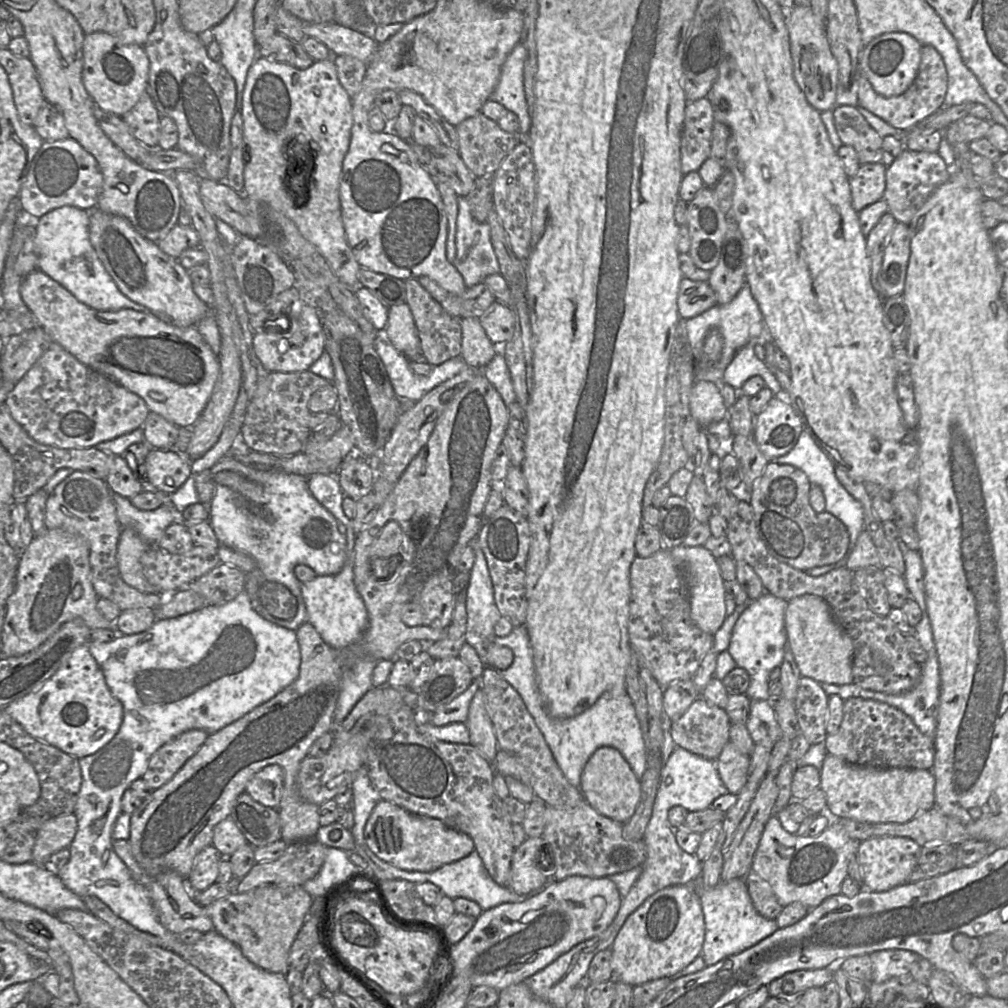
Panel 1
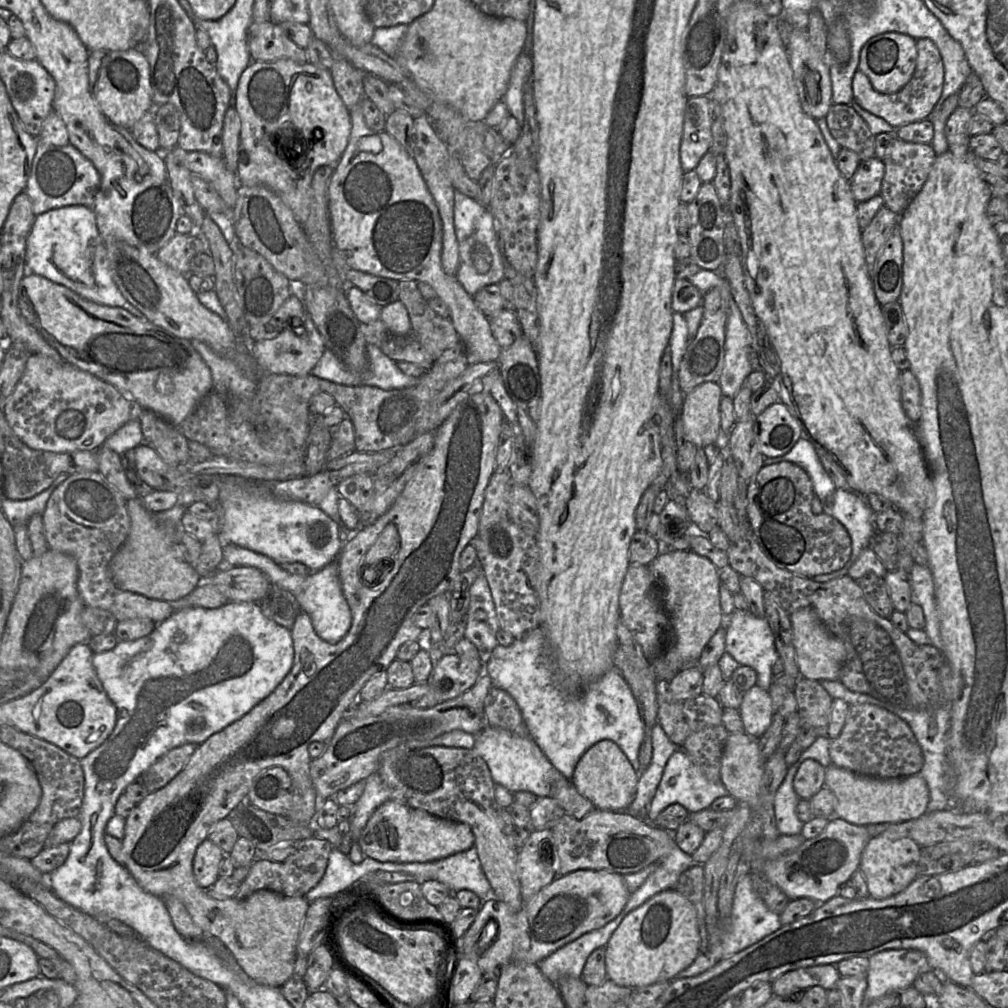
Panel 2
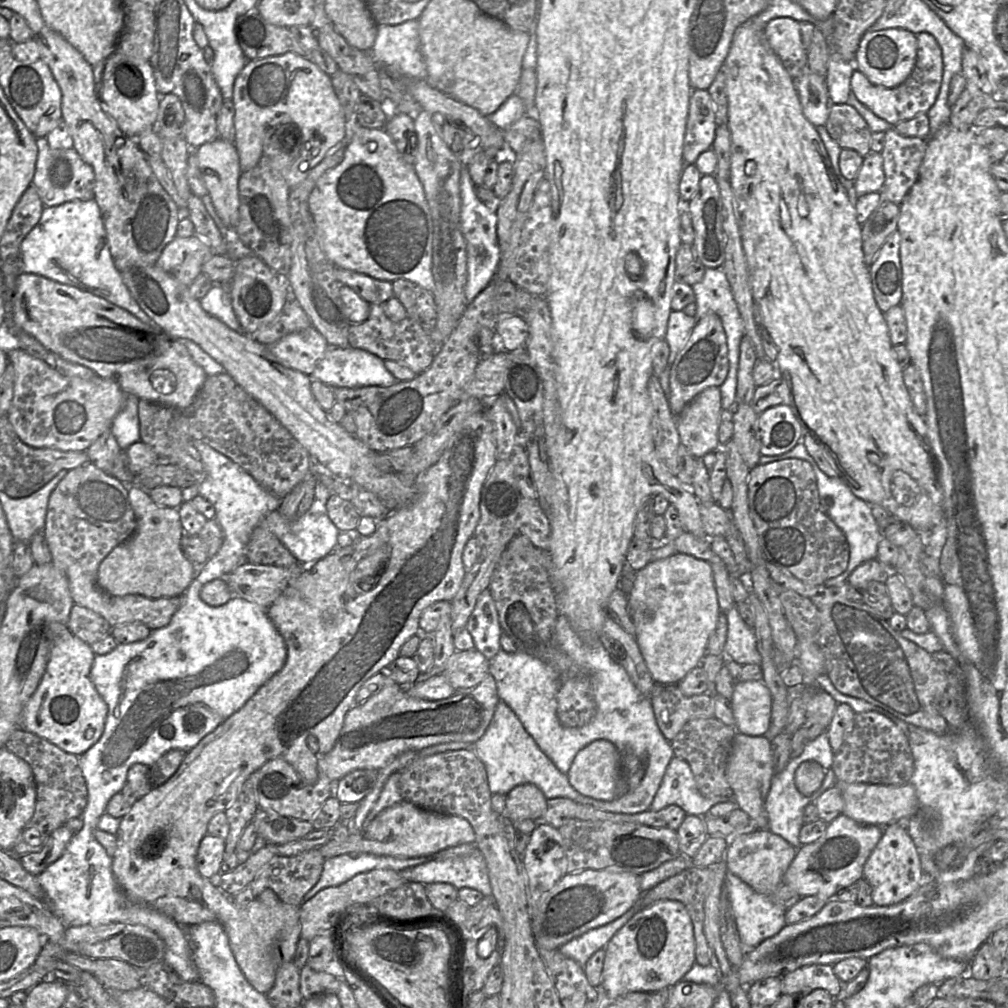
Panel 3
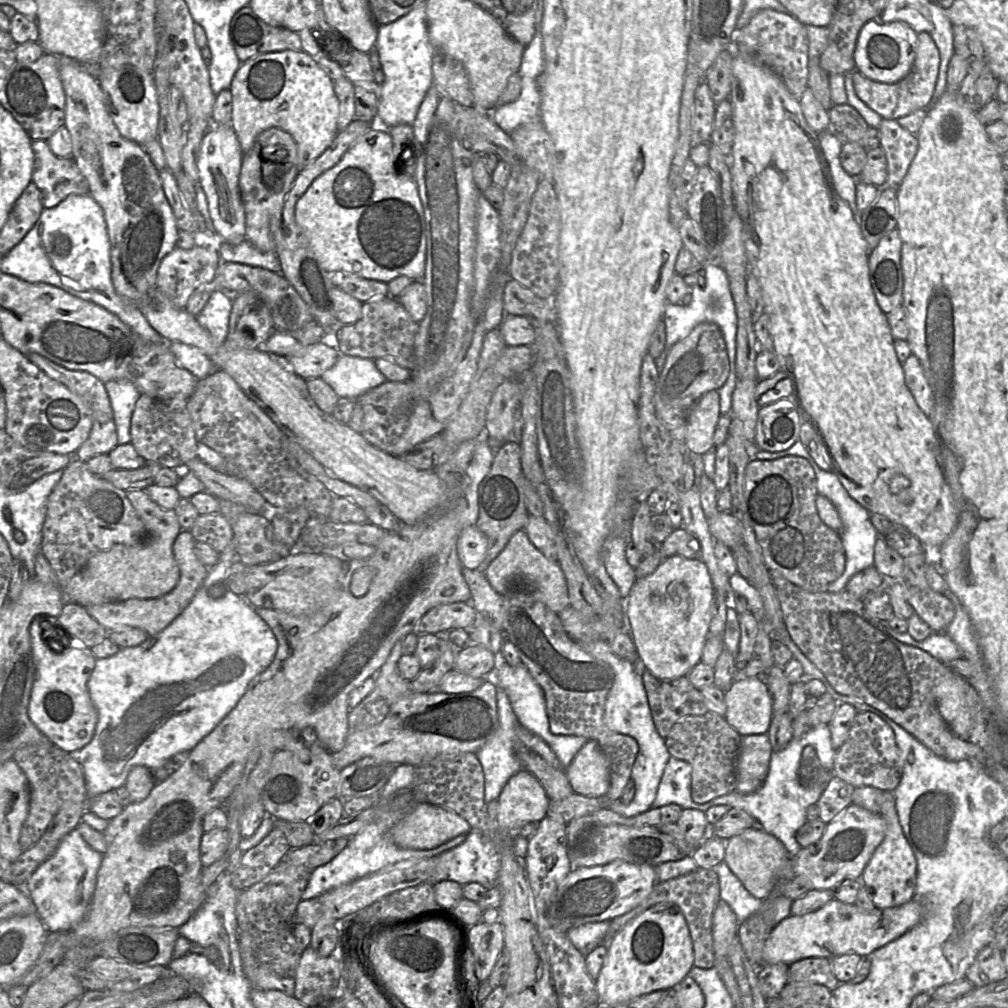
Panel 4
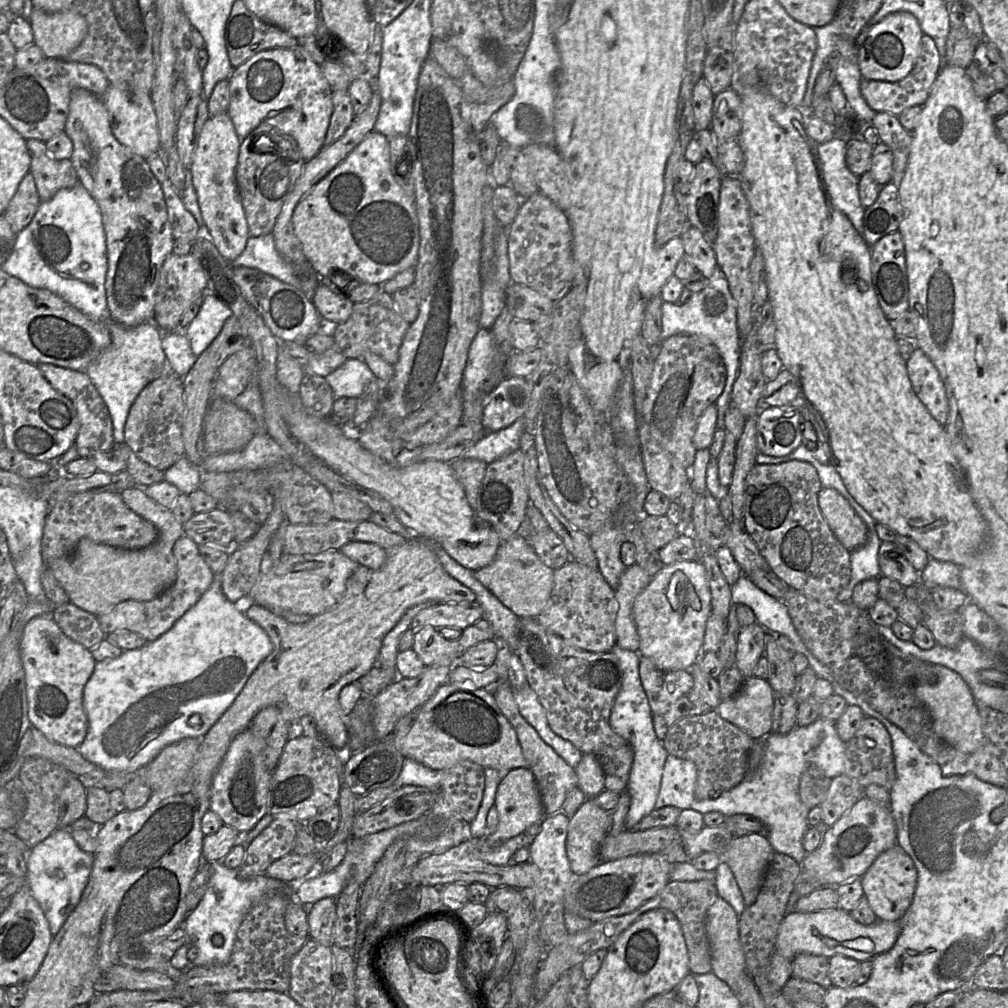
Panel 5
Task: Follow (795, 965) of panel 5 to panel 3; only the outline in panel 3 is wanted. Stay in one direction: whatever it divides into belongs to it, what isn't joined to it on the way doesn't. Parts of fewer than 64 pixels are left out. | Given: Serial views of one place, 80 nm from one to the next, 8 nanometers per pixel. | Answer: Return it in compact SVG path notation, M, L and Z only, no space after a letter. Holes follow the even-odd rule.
M812 964L788 972L781 977L781 993L806 995L814 989L821 988L833 998L841 996L843 983L833 971L833 965Z

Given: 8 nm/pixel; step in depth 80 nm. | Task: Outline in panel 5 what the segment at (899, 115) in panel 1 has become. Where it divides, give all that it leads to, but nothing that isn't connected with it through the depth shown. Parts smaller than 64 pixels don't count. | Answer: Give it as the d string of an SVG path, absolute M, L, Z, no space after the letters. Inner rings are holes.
M923 34L920 44L920 53L909 74L900 81L886 82L878 80L860 81L860 92L867 104L875 112L887 112L899 116L911 106L922 106L929 97L932 85L941 70L941 58L934 40Z

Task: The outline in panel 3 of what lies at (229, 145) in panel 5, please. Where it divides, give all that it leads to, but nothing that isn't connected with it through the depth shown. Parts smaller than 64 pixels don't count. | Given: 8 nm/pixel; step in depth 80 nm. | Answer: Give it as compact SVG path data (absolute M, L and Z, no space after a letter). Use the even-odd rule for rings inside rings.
M218 137L198 147L195 154L202 179L218 216L229 229L235 230L239 218L240 199L238 190L242 173L235 144Z

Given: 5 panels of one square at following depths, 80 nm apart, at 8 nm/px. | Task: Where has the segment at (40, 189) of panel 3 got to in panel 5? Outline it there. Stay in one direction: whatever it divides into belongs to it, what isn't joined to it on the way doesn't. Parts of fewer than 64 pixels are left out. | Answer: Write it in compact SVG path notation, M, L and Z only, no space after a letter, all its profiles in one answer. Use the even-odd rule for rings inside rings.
M28 139L26 143L31 155L30 172L41 201L49 201L59 190L74 188L80 184L71 159L53 158L44 141Z

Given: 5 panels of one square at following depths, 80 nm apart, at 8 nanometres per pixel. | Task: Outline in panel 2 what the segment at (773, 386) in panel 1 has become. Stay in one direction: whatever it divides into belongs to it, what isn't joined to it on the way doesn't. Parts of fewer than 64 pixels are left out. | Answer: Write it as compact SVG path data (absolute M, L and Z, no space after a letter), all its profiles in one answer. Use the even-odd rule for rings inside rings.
M731 299L726 320L724 366L718 381L722 395L733 399L750 373L756 370L748 358L750 349L751 336L737 304Z

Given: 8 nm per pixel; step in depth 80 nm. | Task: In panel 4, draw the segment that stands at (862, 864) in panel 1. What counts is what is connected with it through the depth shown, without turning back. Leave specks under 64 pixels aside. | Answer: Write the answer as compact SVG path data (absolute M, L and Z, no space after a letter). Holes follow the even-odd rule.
M883 790L879 814L886 822L885 837L864 868L860 880L870 891L870 898L875 908L886 909L903 905L912 900L916 888L917 863L899 822L895 798L891 791Z

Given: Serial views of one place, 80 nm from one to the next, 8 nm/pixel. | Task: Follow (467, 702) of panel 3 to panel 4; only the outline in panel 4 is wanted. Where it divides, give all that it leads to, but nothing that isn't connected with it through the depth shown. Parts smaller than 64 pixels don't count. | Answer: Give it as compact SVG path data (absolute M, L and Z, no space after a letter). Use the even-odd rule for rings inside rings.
M402 640L395 643L387 660L375 674L373 691L349 710L345 745L340 751L331 753L333 765L340 771L365 757L417 767L429 764L439 757L450 757L465 752L476 753L498 727L497 686L493 678L486 678L480 687L470 692L415 692L410 688L409 681L403 679L398 671L401 647Z

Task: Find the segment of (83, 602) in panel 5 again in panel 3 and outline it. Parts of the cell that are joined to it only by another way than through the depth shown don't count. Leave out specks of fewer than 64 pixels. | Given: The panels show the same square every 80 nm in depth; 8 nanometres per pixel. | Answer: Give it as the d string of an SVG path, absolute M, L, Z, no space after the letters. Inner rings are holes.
M130 487L128 499L137 520L135 533L116 546L101 562L97 574L98 585L113 596L135 594L158 599L183 595L198 568L182 552L180 541L184 531L178 509L155 504L148 491L140 487Z

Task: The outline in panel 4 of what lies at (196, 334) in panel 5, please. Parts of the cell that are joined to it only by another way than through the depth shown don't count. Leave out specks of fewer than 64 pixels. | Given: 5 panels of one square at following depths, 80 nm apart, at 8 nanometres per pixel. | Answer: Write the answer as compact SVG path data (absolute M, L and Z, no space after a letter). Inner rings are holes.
M214 289L196 319L214 341L221 344L228 333L231 310L232 295L221 289Z

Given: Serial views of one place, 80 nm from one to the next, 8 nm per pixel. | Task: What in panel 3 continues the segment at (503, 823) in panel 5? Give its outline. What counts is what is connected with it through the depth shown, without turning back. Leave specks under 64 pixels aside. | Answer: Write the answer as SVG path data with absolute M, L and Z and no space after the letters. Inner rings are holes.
M520 784L506 795L502 814L511 821L520 819L540 820L546 809L547 799L534 784Z

